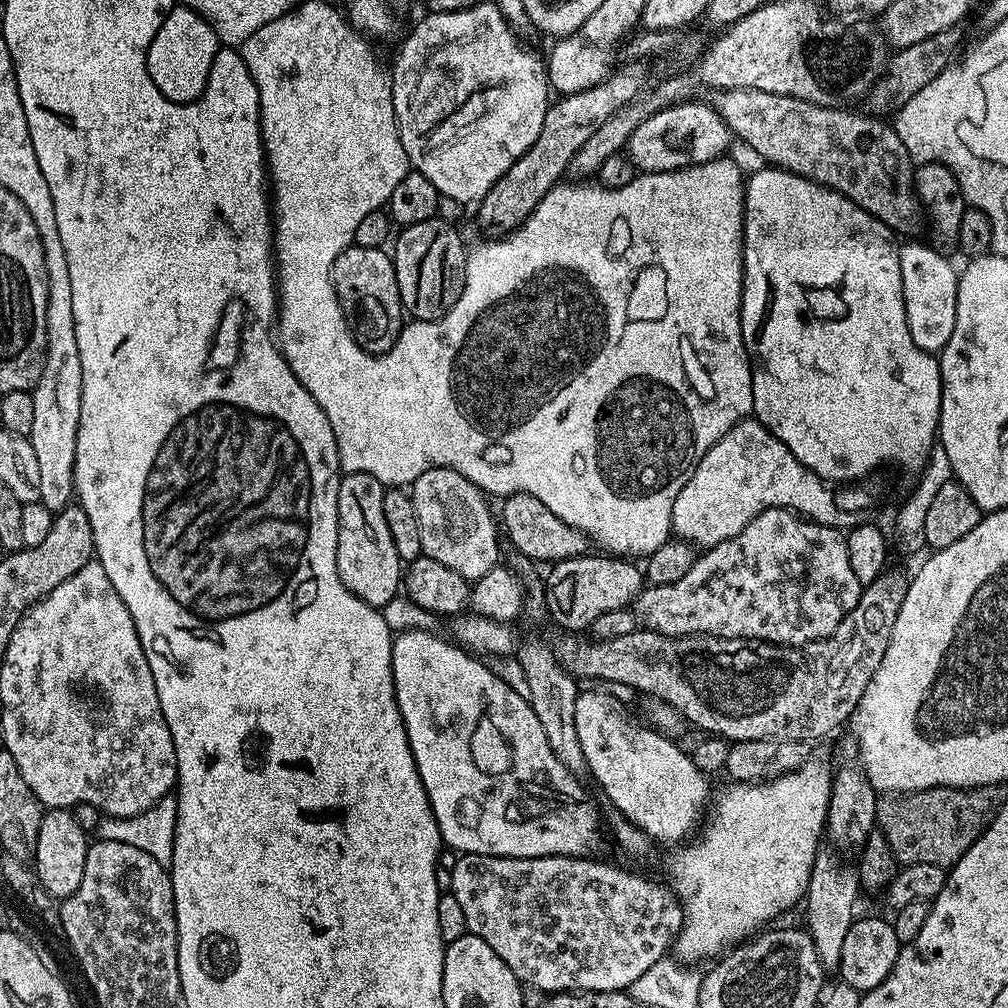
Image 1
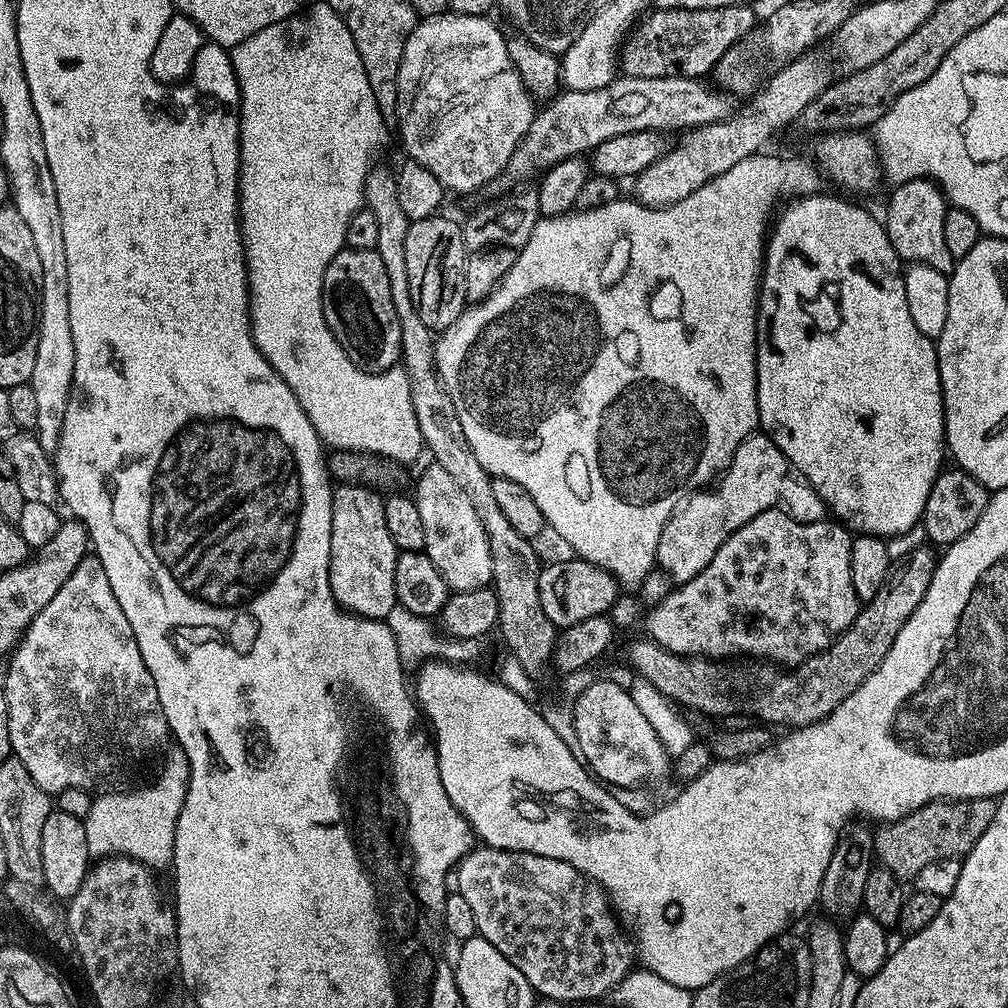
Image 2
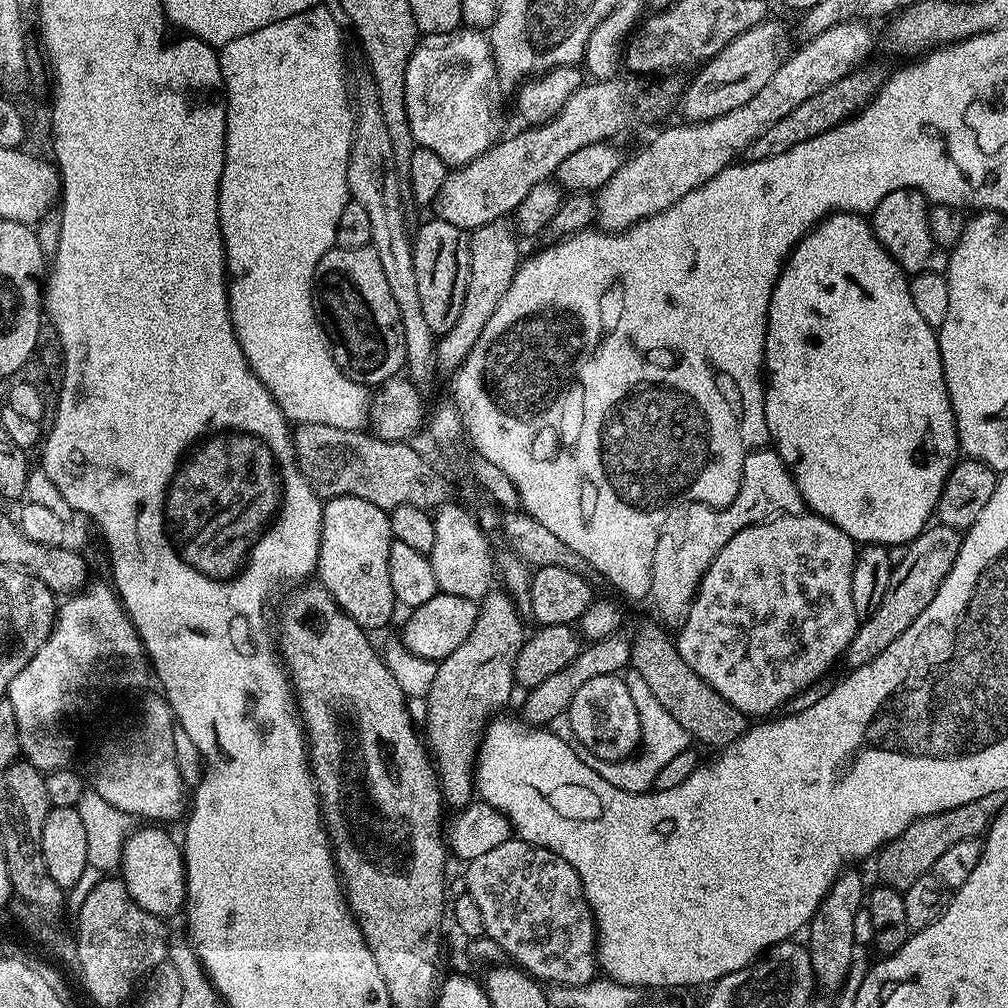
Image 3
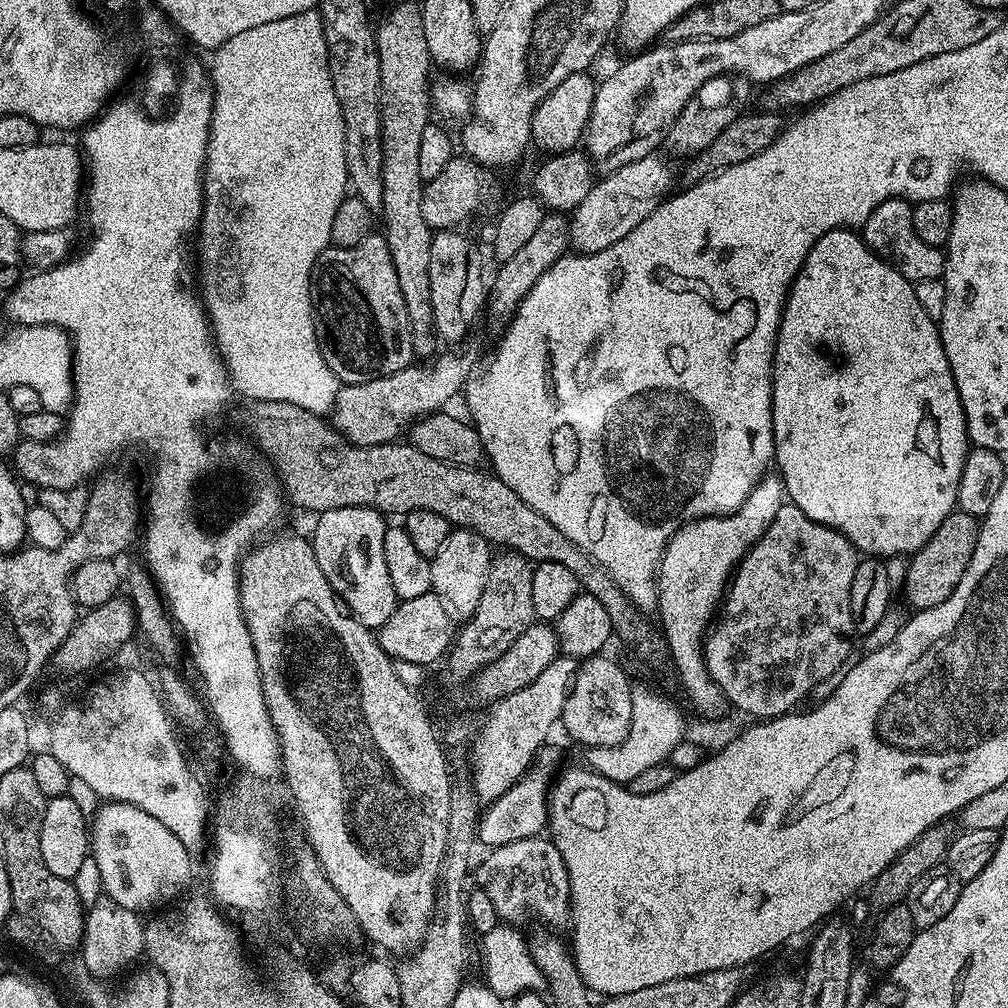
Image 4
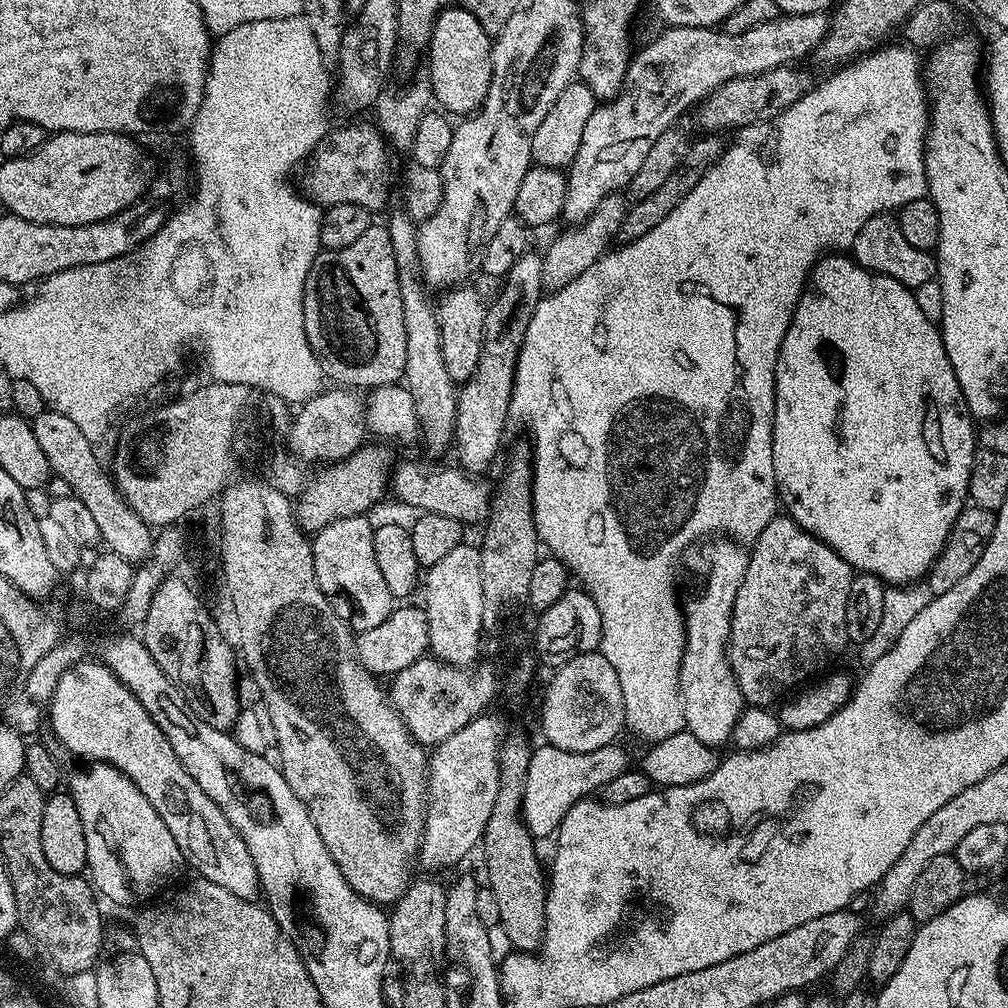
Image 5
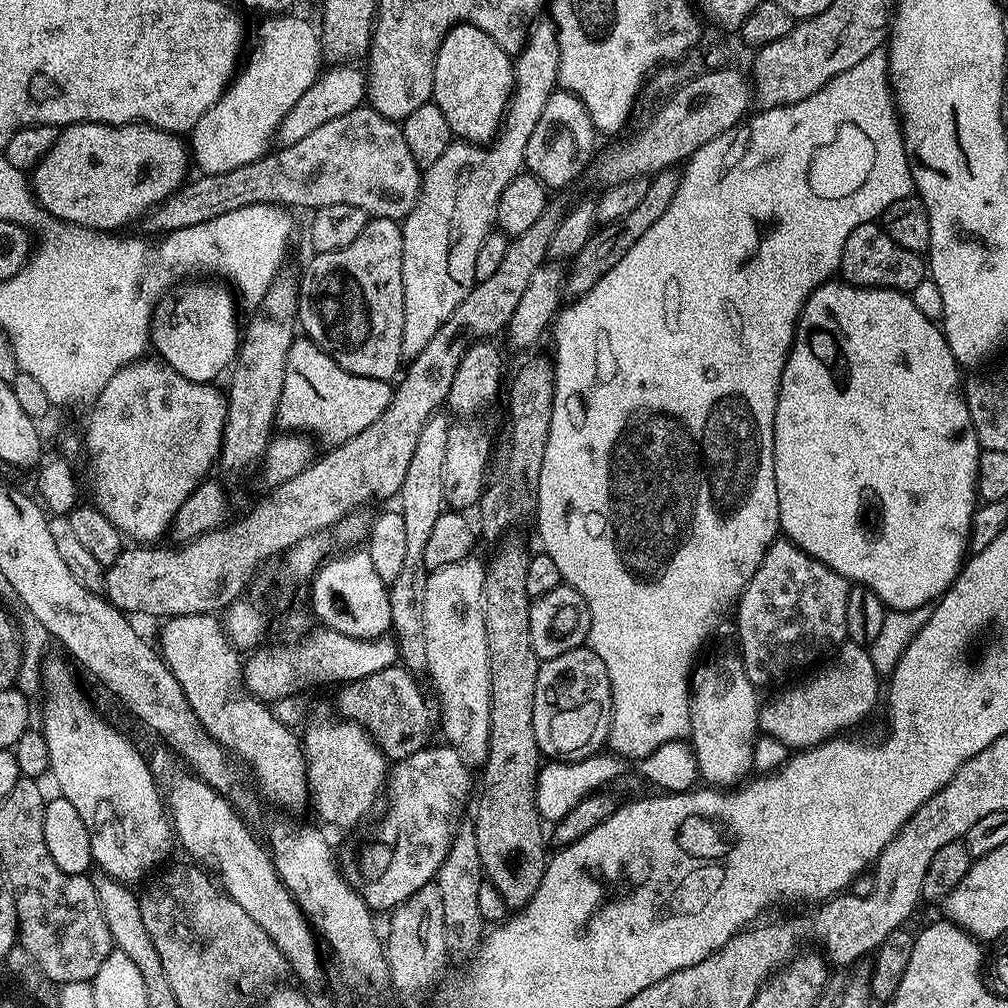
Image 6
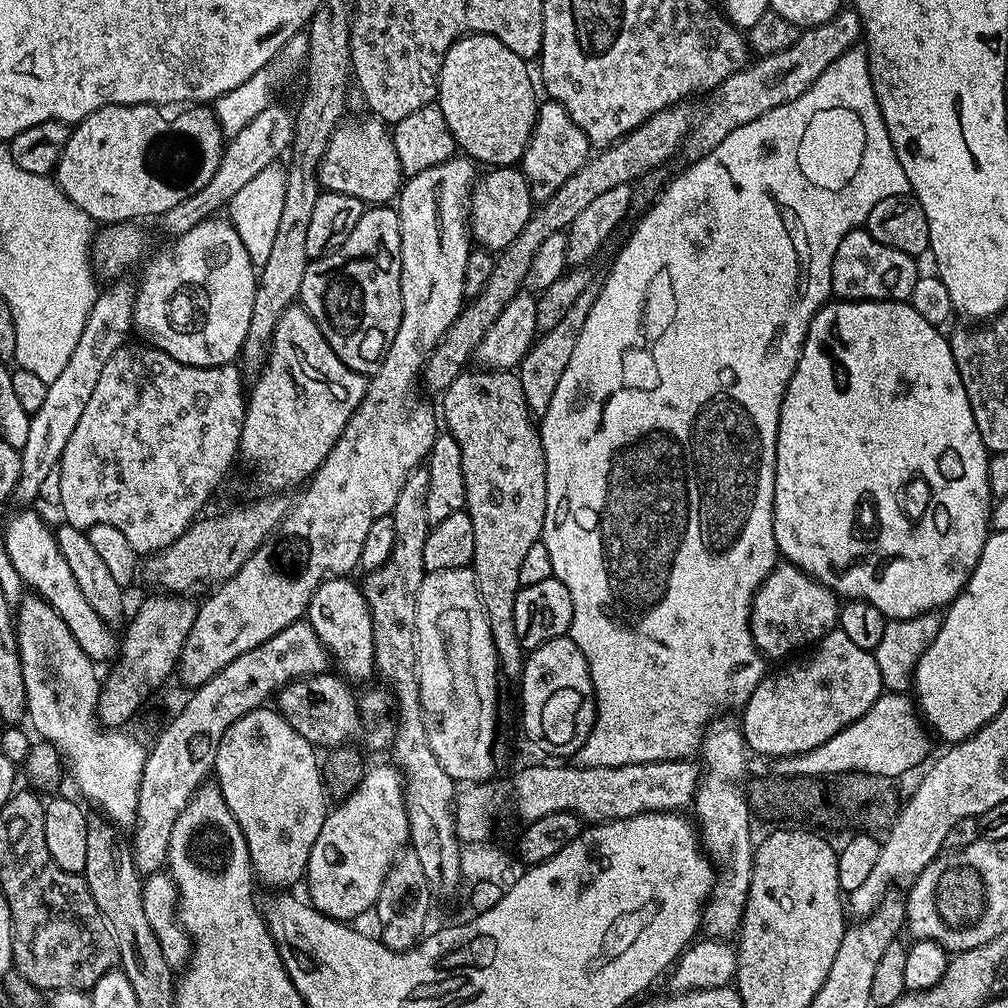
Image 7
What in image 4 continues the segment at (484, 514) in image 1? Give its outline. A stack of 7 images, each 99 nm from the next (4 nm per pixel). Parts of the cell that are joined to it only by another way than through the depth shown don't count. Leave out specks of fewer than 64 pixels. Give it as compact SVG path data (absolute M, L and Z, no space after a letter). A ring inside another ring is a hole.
M468 528L449 531L446 542L442 542L442 550L438 550L438 554L431 557L432 591L443 602L446 614L452 617L453 621L466 622L474 614L478 598L482 598L482 590L486 586L486 574L493 559L494 552L488 541Z

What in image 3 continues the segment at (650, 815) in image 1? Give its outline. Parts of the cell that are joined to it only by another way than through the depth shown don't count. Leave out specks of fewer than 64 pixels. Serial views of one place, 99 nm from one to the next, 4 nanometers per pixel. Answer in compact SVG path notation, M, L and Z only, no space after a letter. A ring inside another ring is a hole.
M619 675L590 678L578 694L574 694L567 716L578 741L602 760L624 760L640 747L639 713L630 698L627 682Z

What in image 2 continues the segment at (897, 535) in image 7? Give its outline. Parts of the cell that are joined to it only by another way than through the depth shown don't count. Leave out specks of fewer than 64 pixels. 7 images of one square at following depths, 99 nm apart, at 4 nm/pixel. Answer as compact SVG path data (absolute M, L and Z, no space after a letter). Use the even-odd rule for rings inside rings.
M820 195L789 199L785 203L788 205L779 209L780 217L778 212L766 236L764 270L760 274L760 297L756 303L756 401L760 419L758 428L763 435L772 439L774 446L778 446L782 454L786 454L793 468L797 468L809 486L823 498L825 509L839 523L856 534L889 538L921 523L926 498L930 498L930 490L946 464L944 395L938 374L936 346L933 337L922 334L922 330L914 326L914 318L910 318L910 306L906 306L905 269L883 223L877 217L875 220L866 209L859 208L848 200Z

